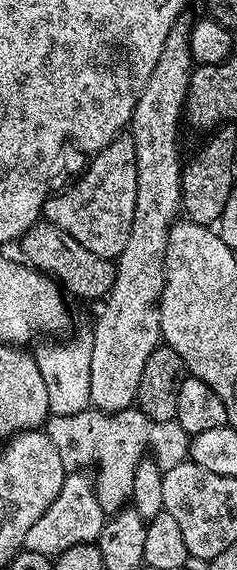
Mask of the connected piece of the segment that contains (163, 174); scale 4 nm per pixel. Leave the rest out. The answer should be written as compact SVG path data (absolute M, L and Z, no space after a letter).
M186 18L172 26L164 50L160 50L160 62L156 62L156 70L152 70L128 125L128 134L136 146L136 214L128 246L116 258L115 284L92 327L90 403L99 412L122 412L137 401L144 362L162 340L158 299L166 281L166 243L182 206L183 161L178 160L178 123L184 120L190 73L195 67L190 57L190 26Z

